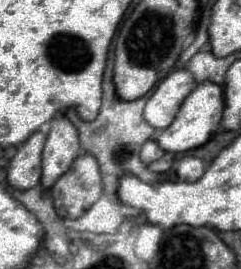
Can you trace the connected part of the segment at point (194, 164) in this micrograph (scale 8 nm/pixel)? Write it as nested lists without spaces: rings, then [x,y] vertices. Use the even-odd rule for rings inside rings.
[[[185,155],[179,161],[177,175],[181,181],[197,181],[203,173],[205,173],[205,161],[203,159],[193,157],[193,155]]]

